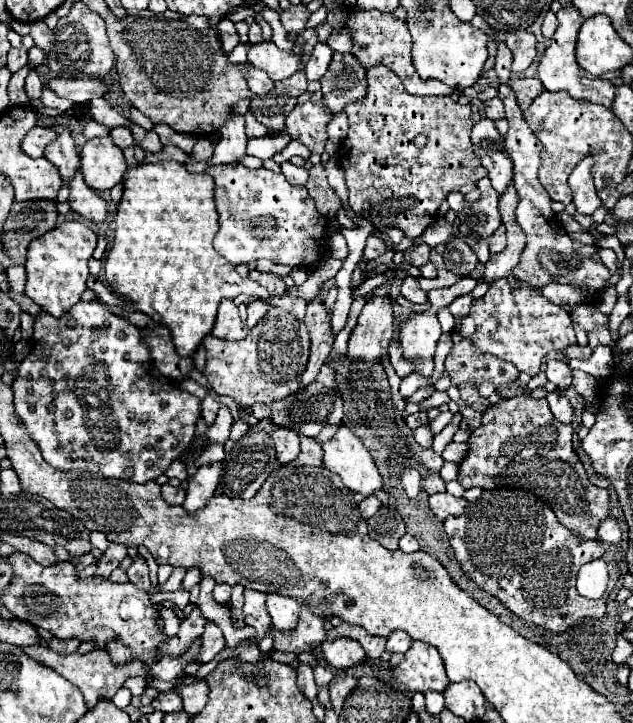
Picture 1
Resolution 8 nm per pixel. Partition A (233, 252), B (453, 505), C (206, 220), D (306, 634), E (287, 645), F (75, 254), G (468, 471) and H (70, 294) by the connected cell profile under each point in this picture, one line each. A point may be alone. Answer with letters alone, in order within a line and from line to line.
A
B
C
D E
F H
G

